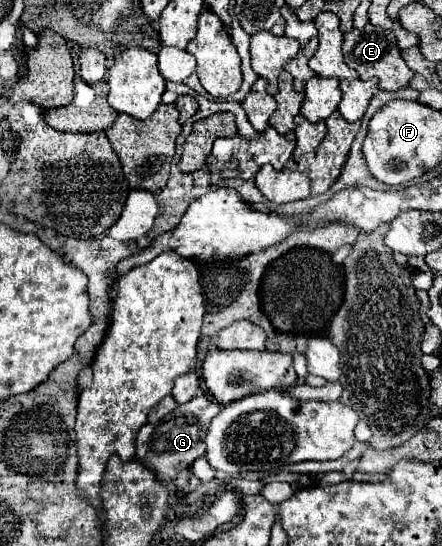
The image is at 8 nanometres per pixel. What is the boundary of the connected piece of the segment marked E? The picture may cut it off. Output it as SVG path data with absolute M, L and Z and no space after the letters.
M368 23L368 27L364 29L352 29L344 35L344 61L348 67L356 69L360 79L370 79L370 77L378 77L378 89L382 91L398 91L402 87L406 87L412 79L412 69L404 63L400 49L396 45L396 37L382 29L376 27L372 23Z

